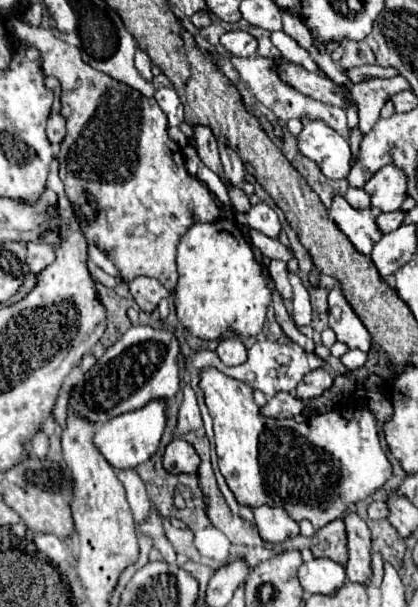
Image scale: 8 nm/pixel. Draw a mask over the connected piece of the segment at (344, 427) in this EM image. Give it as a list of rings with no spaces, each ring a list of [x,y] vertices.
[[[207,369],[201,373],[201,389],[215,421],[219,469],[239,505],[247,505],[251,509],[259,505],[279,505],[287,509],[293,521],[307,519],[315,529],[321,529],[329,521],[343,517],[343,513],[347,513],[347,509],[351,509],[355,503],[365,501],[369,495],[379,491],[393,475],[393,467],[379,443],[375,415],[365,407],[335,409],[315,415],[311,421],[297,423],[295,419],[265,417],[259,405],[253,401],[251,387],[223,375],[217,369]]]

